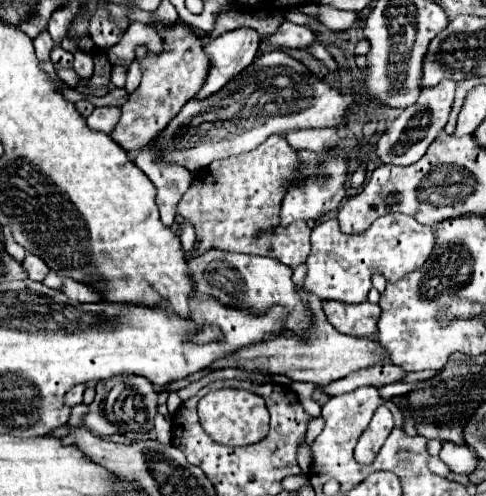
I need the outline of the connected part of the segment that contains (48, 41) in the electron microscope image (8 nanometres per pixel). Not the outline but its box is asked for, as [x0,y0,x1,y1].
[33,29,57,77]

